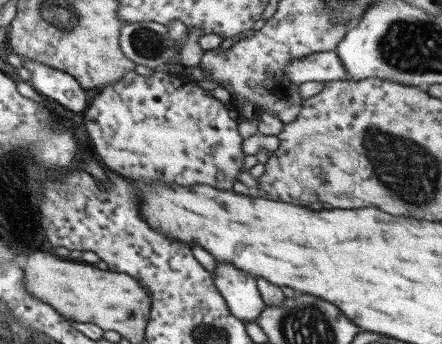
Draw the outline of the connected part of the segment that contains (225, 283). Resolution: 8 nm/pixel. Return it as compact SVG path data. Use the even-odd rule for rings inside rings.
M216 263L213 276L214 285L226 299L231 313L244 323L256 322L266 303L255 285L255 277L237 271L229 263Z

